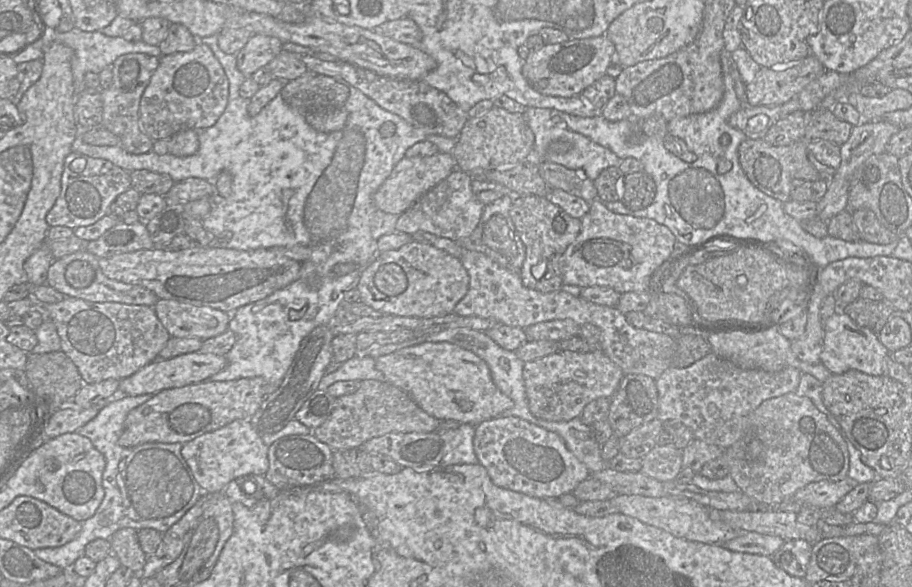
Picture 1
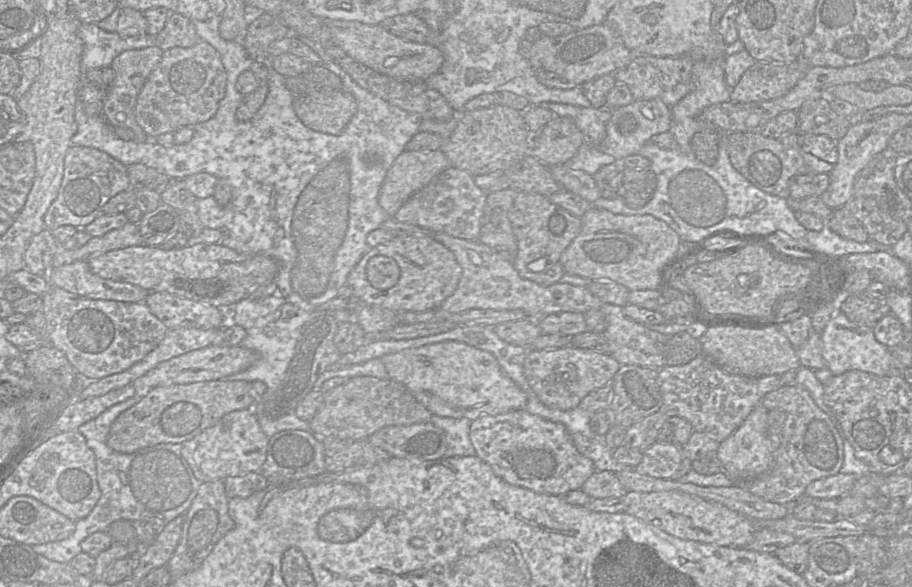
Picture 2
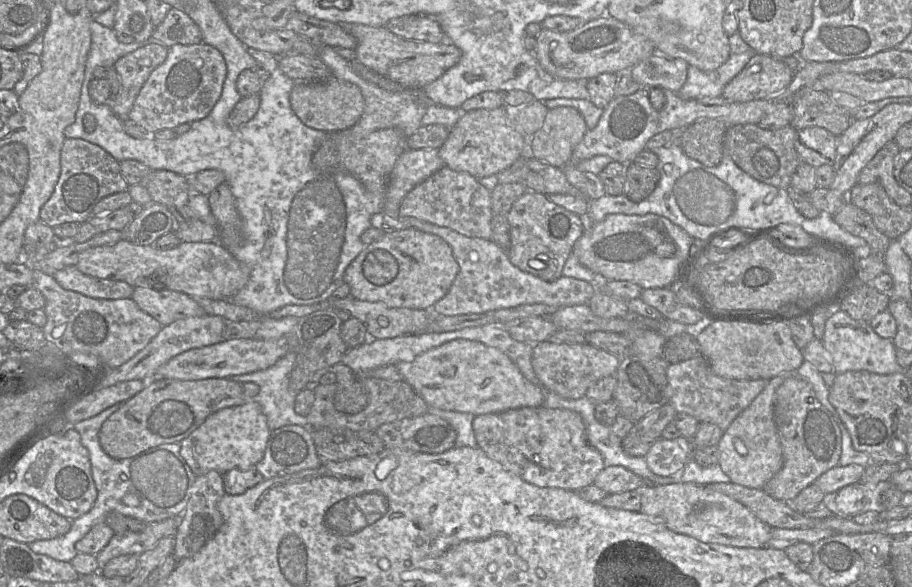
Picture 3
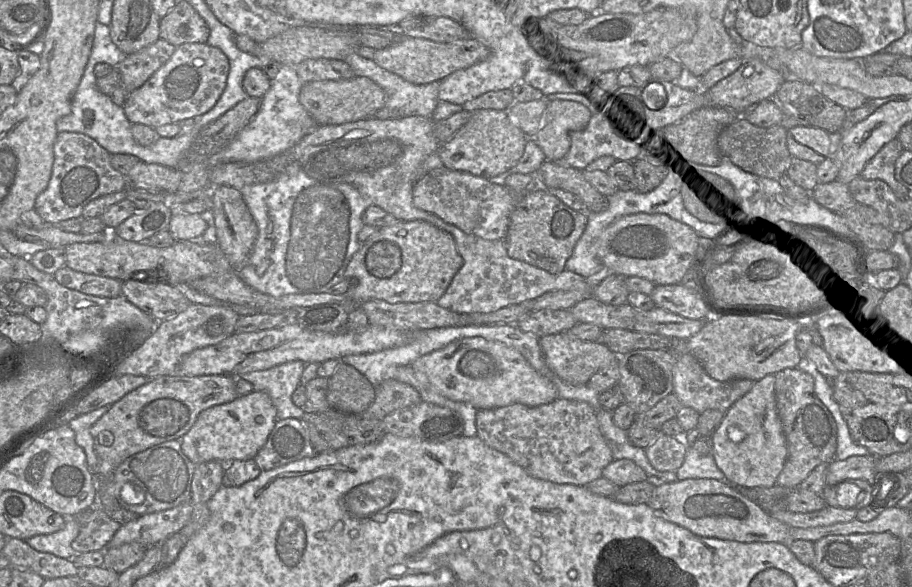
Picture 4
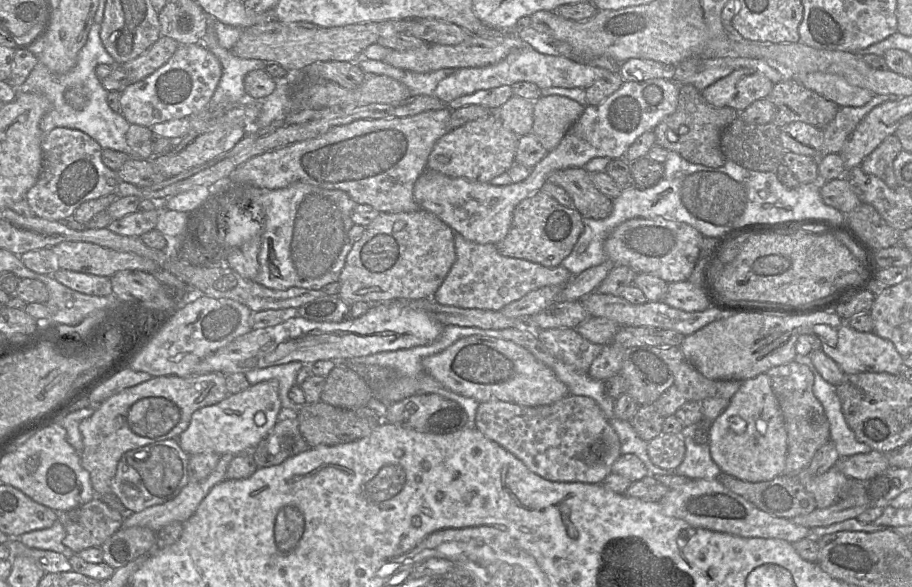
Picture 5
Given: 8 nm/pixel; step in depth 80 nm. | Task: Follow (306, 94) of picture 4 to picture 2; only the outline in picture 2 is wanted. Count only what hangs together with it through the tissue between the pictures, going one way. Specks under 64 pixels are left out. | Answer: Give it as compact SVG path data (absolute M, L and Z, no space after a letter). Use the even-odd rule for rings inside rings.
M343 89L297 96L293 105L306 127L331 135L340 134L358 109L354 96Z

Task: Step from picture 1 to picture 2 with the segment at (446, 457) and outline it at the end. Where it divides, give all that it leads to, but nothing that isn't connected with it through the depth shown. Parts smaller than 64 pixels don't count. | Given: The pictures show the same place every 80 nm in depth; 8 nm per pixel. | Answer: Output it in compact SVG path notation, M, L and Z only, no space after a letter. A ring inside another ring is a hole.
M432 414L431 422L444 431L447 443L444 457L476 455L470 440L472 423L470 419L442 417Z

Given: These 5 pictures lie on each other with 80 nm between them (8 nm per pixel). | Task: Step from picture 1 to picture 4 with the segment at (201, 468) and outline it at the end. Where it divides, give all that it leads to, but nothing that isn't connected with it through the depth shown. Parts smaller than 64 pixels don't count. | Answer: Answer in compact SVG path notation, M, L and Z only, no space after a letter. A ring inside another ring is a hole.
M254 390L231 402L203 410L191 429L177 441L182 452L195 465L212 460L228 464L234 460L254 459L265 445L276 421L276 409L270 396L264 391Z

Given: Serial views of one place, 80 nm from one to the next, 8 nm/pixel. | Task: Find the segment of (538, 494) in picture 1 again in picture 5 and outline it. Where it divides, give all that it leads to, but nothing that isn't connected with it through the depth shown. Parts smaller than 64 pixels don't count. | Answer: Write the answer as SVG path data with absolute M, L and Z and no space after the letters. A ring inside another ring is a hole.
M571 395L541 406L522 406L501 400L479 403L475 428L520 459L532 472L555 482L601 483L611 473L613 463L621 456L621 444L615 429L590 397Z

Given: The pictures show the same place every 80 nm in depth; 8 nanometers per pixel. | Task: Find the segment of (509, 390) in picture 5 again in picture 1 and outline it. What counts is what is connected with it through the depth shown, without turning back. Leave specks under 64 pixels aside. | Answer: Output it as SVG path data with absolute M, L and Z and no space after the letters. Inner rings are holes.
M424 342L375 359L376 368L387 381L405 392L436 419L455 420L473 426L499 417L514 406L495 385L487 363L474 352L449 342Z

